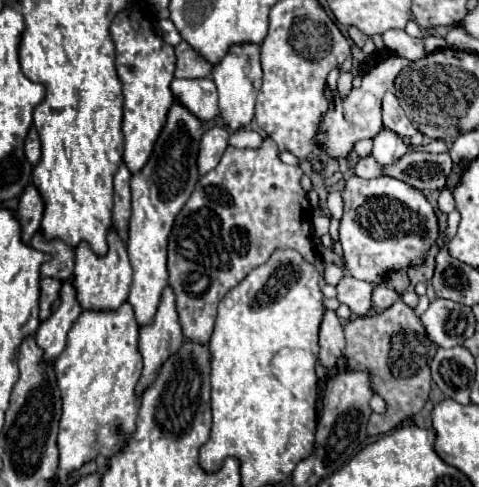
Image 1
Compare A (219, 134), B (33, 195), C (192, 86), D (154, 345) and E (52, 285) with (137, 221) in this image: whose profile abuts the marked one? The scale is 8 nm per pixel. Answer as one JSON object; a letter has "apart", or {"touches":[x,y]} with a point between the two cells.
{"A":{"touches":[199,152]},"B":"apart","C":{"touches":[189,109]},"D":{"touches":[156,307]},"E":"apart"}

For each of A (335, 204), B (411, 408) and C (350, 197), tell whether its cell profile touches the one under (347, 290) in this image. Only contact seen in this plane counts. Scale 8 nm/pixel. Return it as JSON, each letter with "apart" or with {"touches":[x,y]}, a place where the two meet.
{"A":"apart","B":{"touches":[362,315]},"C":{"touches":[360,279]}}

